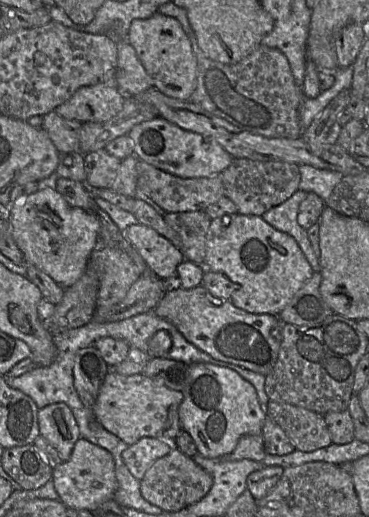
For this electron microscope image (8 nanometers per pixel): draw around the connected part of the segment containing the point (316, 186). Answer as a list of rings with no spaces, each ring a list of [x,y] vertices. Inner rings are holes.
[[[299,165],[301,175],[299,190],[313,192],[322,200],[326,200],[332,193],[335,186],[344,176],[340,172],[320,169],[310,165]]]

